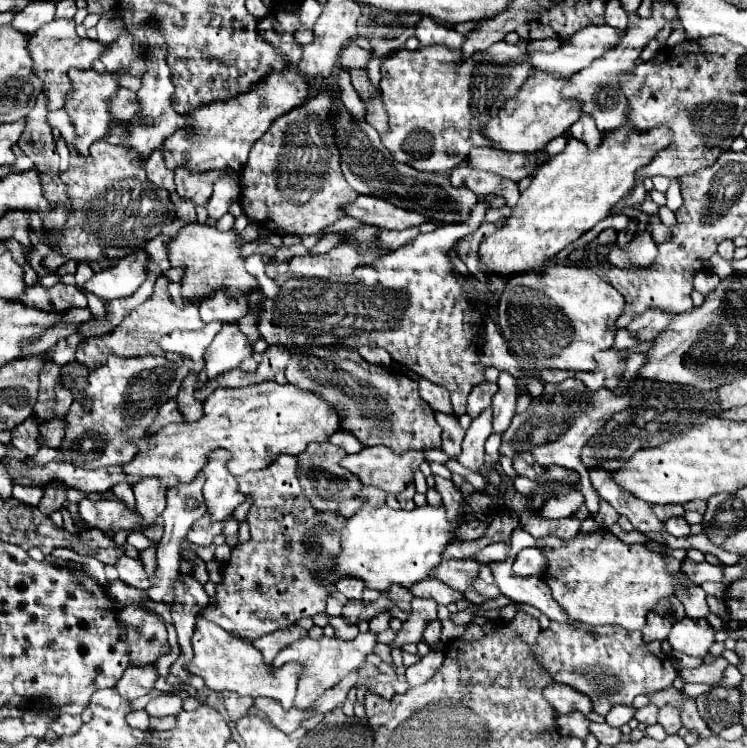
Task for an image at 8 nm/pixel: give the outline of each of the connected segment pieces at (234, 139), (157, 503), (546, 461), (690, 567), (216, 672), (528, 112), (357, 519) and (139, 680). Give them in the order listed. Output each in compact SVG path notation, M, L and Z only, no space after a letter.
M257 29L259 37L279 49L287 59L287 69L283 73L269 73L259 81L259 85L251 85L247 93L229 97L227 101L211 101L207 105L201 105L193 109L189 115L193 117L195 123L191 123L195 131L195 139L187 139L183 129L177 129L171 137L165 139L165 161L169 169L175 169L179 165L187 165L193 171L207 171L207 169L233 169L241 171L249 149L253 143L269 129L273 119L285 115L289 109L299 107L307 101L311 93L311 85L299 77L299 57L303 55L301 43L295 41L293 33L283 31L283 33L273 33L267 29Z
M145 477L143 481L137 481L133 487L135 499L137 499L137 511L141 513L143 521L137 527L141 531L143 527L149 527L155 523L155 519L163 513L165 509L165 491L159 489L159 481L155 477Z
M639 375L629 385L629 389L623 395L617 395L611 389L599 389L591 393L581 381L565 379L559 385L545 385L545 391L541 397L531 399L531 405L525 413L519 413L513 417L509 429L503 433L501 443L501 455L507 457L521 457L527 463L539 463L539 465L563 465L569 469L579 471L580 488L584 496L584 502L591 513L599 511L599 496L592 487L587 467L581 461L581 449L589 439L593 439L597 433L603 431L605 423L615 415L627 409L631 401L631 393L643 393L645 385L649 381L643 381Z
M689 561L683 565L683 571L687 573L687 577L691 581L695 581L697 585L701 585L703 581L723 581L723 571L725 571L725 565L717 563L717 565L711 565L707 561L703 563L695 563L695 561Z
M203 615L197 617L197 627L193 633L193 659L187 665L187 669L199 677L205 679L205 685L213 691L235 691L249 697L271 697L281 701L285 709L293 707L295 701L295 689L299 681L299 663L287 663L279 669L269 669L269 665L263 661L263 655L257 647L253 647L249 641L237 639L229 635L219 625L207 621Z
M543 71L531 73L519 93L505 103L503 111L495 119L485 125L485 135L497 141L497 149L501 151L535 153L537 149L545 147L553 137L563 135L583 113L577 101L565 99L561 95L563 85L567 85L565 77L557 79L551 73Z
M365 503L341 531L341 555L333 563L333 579L345 575L359 577L367 587L387 591L391 585L411 587L421 579L429 579L431 573L443 559L445 547L455 541L455 531L459 529L459 519L449 521L445 517L445 507L423 505L413 511L391 509L389 505L371 507Z
M155 663L151 665L129 665L123 673L123 677L119 679L119 683L115 685L115 689L127 697L129 701L149 693L153 689L153 683L157 681L159 673Z

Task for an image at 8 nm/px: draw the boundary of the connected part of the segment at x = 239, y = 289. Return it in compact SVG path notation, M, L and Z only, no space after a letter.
M189 223L187 227L183 227L169 243L171 267L179 267L185 271L185 277L181 281L183 297L187 301L201 299L203 295L209 295L217 289L227 289L229 295L241 297L247 295L249 289L257 289L257 279L245 271L245 257L241 255L241 249L243 241L239 231L235 229L221 233L215 227L201 223Z

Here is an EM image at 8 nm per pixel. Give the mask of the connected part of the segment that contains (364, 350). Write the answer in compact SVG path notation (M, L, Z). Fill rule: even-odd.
M361 346L358 349L359 354L365 361L384 367L392 367L392 358L390 354L383 348Z

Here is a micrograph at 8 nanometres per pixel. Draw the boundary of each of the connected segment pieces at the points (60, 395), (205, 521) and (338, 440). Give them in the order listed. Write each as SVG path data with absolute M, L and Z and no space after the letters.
M57 387L57 389L55 389L55 393L57 393L55 417L65 417L65 415L67 415L67 411L69 411L69 405L71 405L71 401L73 401L73 395L71 395L71 391L69 391L69 389L65 389L65 387Z
M205 515L199 521L195 521L195 525L191 527L191 533L187 533L187 541L193 545L209 547L213 543L213 537L223 533L223 527L225 527L225 521L211 521L209 515Z
M337 431L335 435L329 437L329 441L333 441L333 443L339 445L339 447L343 447L347 453L355 453L355 451L359 451L359 449L365 447L365 445L363 445L353 433L349 433L349 431Z

